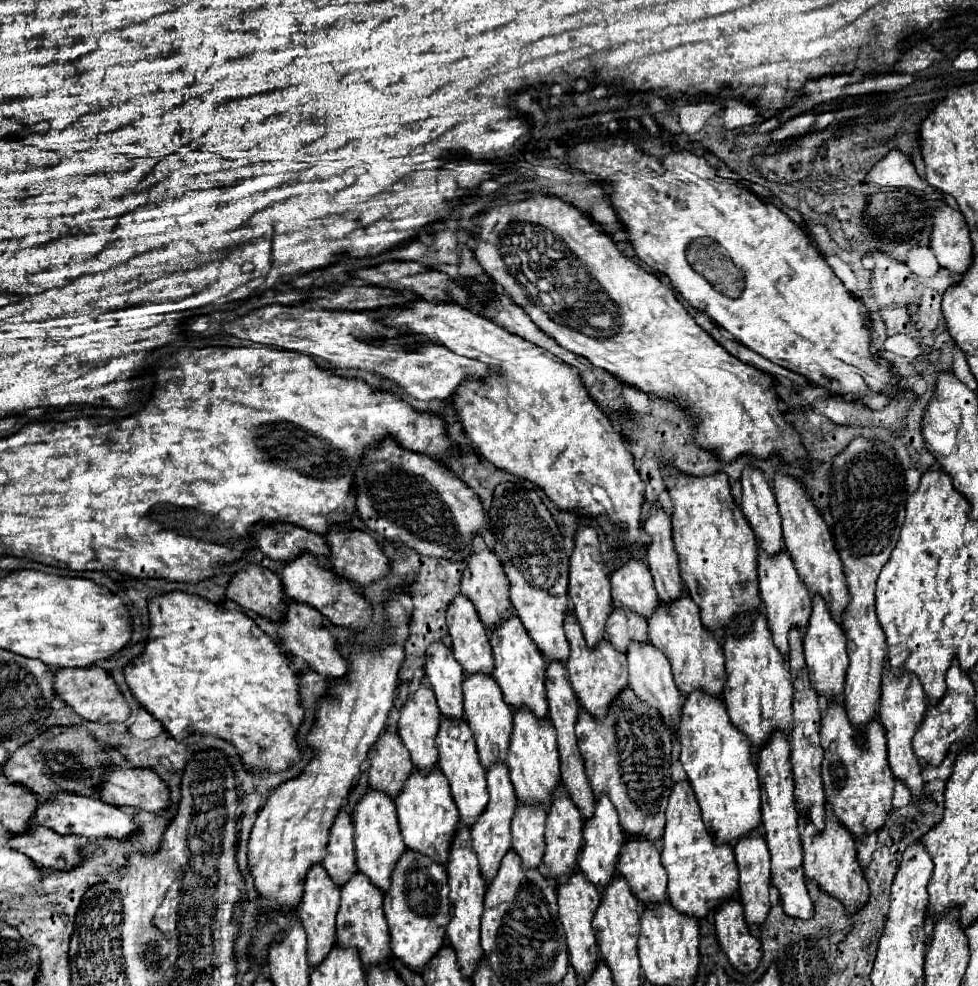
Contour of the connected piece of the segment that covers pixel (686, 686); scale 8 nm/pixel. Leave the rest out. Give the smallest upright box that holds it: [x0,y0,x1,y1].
[647,591,725,695]

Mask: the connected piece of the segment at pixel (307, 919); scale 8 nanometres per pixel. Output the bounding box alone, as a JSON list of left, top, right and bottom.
[297,865,339,965]

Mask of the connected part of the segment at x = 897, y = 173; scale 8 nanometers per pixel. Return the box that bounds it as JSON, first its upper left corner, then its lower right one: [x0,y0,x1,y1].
[865,149,937,197]

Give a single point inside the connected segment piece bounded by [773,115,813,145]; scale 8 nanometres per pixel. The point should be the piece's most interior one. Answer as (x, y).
(797, 125)

